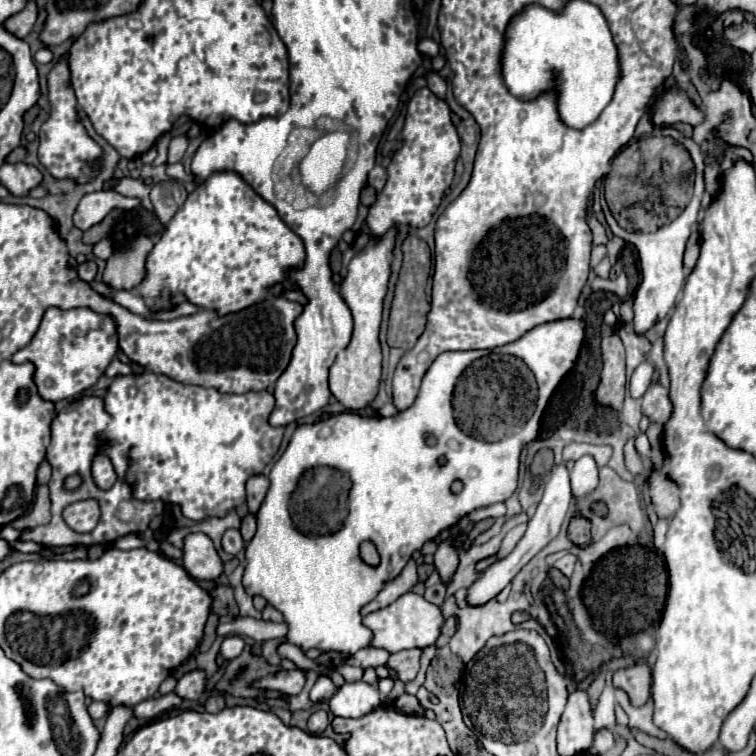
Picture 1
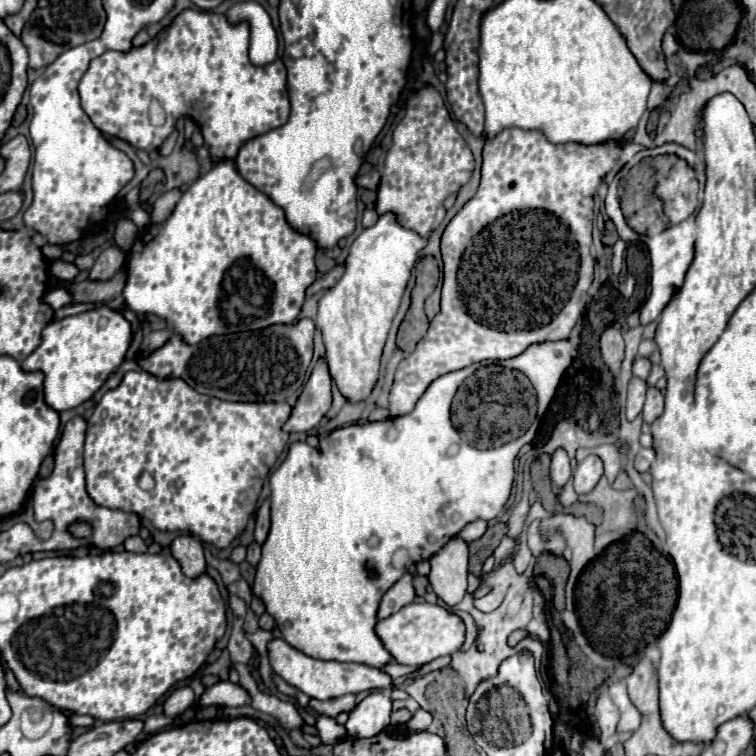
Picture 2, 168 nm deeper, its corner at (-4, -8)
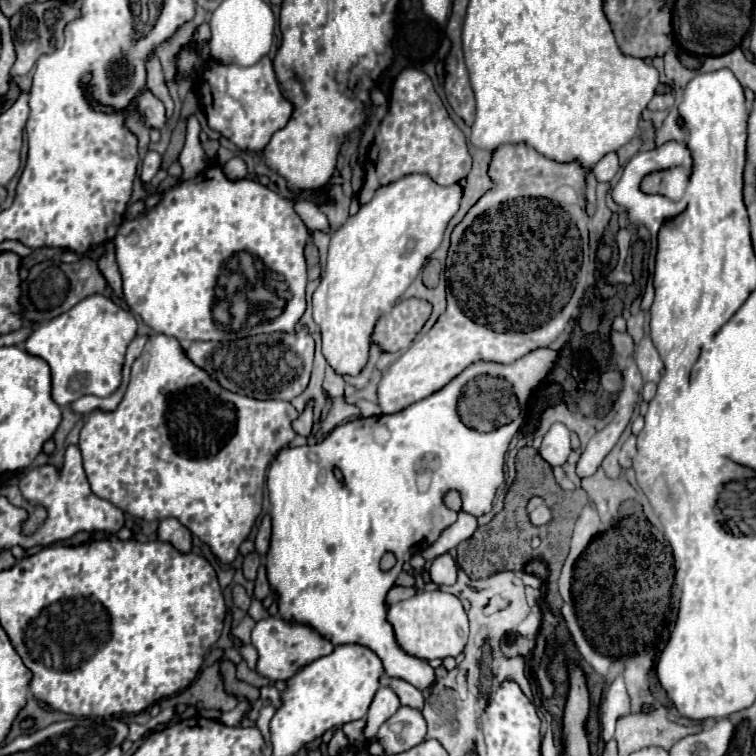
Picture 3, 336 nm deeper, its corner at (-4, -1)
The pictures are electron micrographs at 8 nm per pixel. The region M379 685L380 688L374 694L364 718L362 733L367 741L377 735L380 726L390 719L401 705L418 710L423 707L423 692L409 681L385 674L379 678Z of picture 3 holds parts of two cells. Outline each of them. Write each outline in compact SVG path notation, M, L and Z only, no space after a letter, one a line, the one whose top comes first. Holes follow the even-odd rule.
M385 674L379 678L379 685L392 689L398 695L401 705L415 707L418 710L422 709L424 701L423 692L414 687L409 681Z
M378 688L374 694L370 706L365 715L365 726L363 726L363 736L367 741L372 740L377 735L380 726L390 719L401 707L398 695L392 689Z

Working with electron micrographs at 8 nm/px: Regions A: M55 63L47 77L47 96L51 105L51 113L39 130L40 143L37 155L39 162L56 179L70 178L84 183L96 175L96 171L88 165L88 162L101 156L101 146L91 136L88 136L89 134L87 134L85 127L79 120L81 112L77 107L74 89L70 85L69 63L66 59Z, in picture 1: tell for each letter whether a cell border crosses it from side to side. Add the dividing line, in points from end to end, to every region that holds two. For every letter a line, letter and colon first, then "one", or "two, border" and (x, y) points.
A: one

